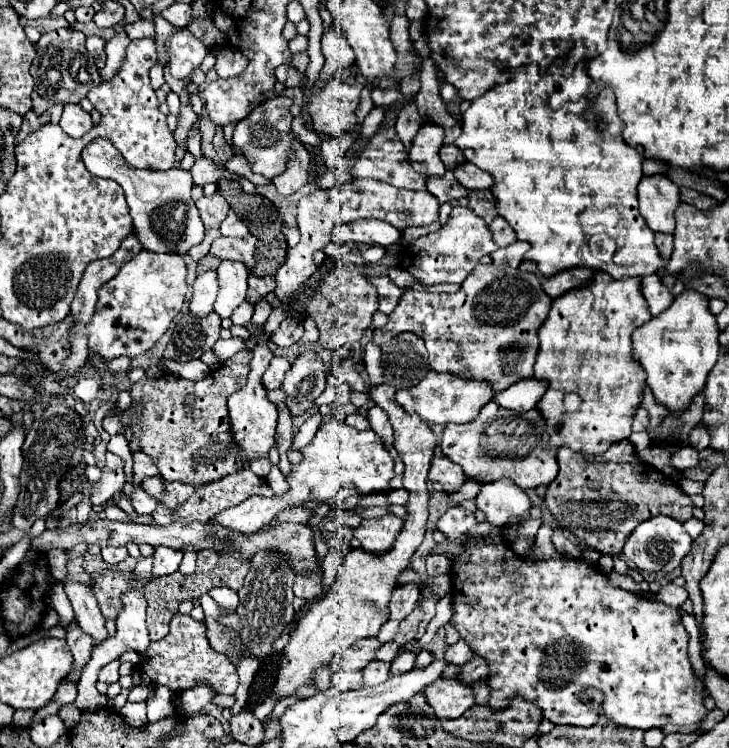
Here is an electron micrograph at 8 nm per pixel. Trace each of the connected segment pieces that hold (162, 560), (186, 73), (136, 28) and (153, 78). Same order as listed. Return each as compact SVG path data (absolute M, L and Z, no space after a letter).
M156 548L156 558L154 558L154 566L152 566L152 574L154 576L168 576L178 572L180 562L182 562L182 552L178 550L168 550L168 548Z
M188 28L176 30L164 44L168 52L168 68L170 74L178 80L190 80L194 70L202 64L206 54L210 52L208 46L196 38Z
M140 20L140 22L132 22L132 24L128 24L128 34L130 34L130 38L132 40L136 40L136 38L154 38L156 40L156 28L154 28L154 22L144 22L144 20Z
M156 62L152 68L150 68L150 82L152 82L152 88L158 90L162 84L164 84L164 66L160 62Z

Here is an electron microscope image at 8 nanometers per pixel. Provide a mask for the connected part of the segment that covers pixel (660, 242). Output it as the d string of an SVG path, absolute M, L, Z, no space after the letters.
M655 233L655 244L656 244L658 250L660 250L660 252L662 252L662 254L664 254L664 258L666 258L666 264L664 265L663 268L660 269L660 271L665 273L666 275L671 275L671 273L668 273L666 271L666 266L668 264L668 258L670 258L672 251L673 251L673 240L674 240L674 236L671 234Z

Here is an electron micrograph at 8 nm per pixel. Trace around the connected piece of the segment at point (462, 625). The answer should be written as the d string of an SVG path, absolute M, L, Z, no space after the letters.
M500 530L488 532L486 536L490 536L492 544L464 550L452 562L450 572L454 574L452 620L474 654L492 662L490 676L486 678L492 686L488 706L504 708L512 696L520 694L540 706L544 718L554 724L594 726L600 712L586 706L580 694L588 688L596 688L604 694L602 714L618 726L648 730L662 728L668 722L678 726L702 722L708 714L704 706L706 688L688 660L690 636L676 608L610 586L598 566L574 558L530 562L504 544Z

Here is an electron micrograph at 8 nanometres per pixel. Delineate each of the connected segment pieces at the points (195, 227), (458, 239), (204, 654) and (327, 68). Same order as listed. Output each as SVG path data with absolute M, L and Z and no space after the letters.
M96 138L94 142L90 142L84 148L82 158L86 168L94 176L116 180L122 186L126 194L126 202L130 206L130 216L134 220L134 234L146 250L186 254L192 246L196 246L204 238L204 224L200 212L194 200L190 198L190 190L192 190L190 172L182 168L172 168L166 172L132 168L122 158L122 154L116 152L114 146L104 138Z
M454 206L448 222L438 232L420 236L412 246L404 248L402 266L426 286L434 286L440 282L460 284L474 270L474 266L484 256L490 256L496 248L498 244L494 242L484 218L476 216L468 206Z
M176 614L170 620L170 632L148 646L148 652L140 660L140 668L148 678L156 684L164 684L174 692L182 692L186 688L207 685L218 694L234 694L238 688L238 672L234 664L220 652L212 650L206 638L206 624L196 622L192 616Z
M332 24L328 30L324 30L322 36L322 54L326 58L326 64L320 72L320 78L326 82L332 78L332 74L340 68L348 68L354 64L354 50L348 44L346 36Z

